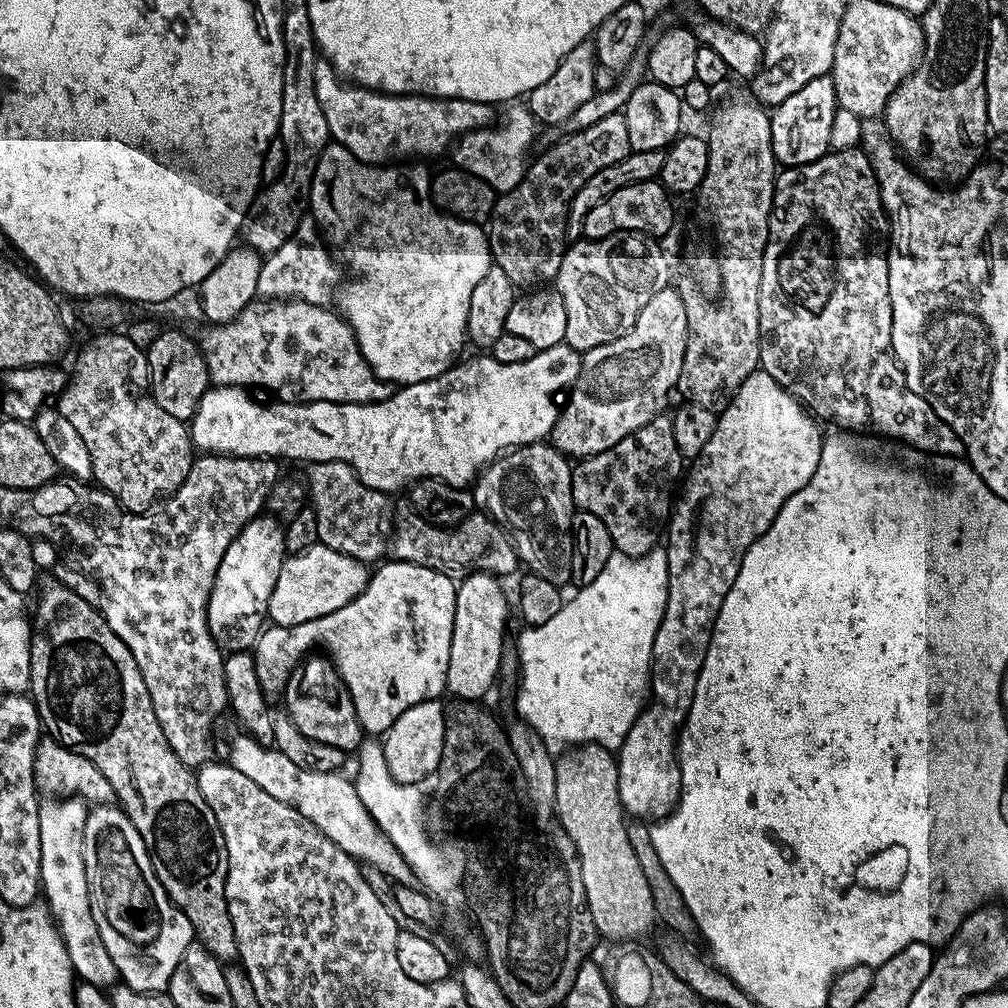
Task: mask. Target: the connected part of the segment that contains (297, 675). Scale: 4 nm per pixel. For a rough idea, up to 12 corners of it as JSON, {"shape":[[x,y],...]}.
{"shape":[[309,655],[283,690],[294,726],[352,754],[366,739],[327,655]]}

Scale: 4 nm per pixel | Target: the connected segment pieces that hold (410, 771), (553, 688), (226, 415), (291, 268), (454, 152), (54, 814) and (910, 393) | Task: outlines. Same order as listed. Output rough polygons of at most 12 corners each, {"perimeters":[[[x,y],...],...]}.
{"perimeters":[[[437,698],[384,734],[395,781],[439,771],[448,717]],[[613,551],[516,640],[519,719],[549,752],[624,745],[668,554]],[[566,343],[476,354],[373,404],[212,386],[200,454],[468,488],[552,435]],[[315,220],[260,265],[256,295],[331,305],[342,280]],[[509,103],[501,120],[450,149],[455,167],[498,194],[530,163],[536,117]],[[48,798],[40,887],[73,973],[108,990],[114,960],[90,910],[89,805]],[[859,147],[776,178],[760,368],[821,421],[964,444],[892,349]]]}

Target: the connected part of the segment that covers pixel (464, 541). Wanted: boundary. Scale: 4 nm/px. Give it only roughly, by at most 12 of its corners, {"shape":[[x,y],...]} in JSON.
{"shape":[[394,508],[390,552],[453,578],[505,578],[515,544],[487,512],[432,524]]}

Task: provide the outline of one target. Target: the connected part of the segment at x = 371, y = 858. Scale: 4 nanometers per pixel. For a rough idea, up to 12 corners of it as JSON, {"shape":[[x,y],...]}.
{"shape":[[239,734],[227,763],[400,886],[412,867],[351,779]]}

